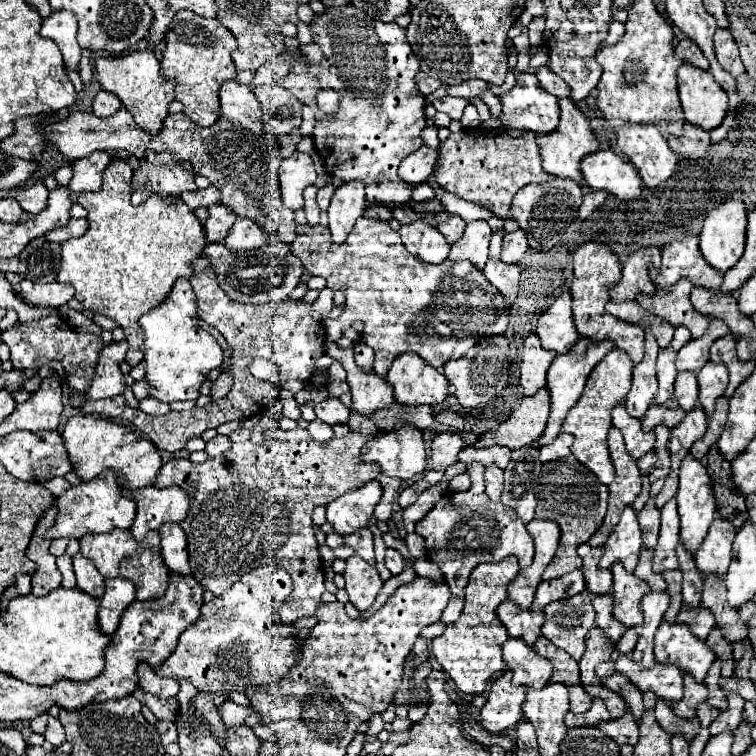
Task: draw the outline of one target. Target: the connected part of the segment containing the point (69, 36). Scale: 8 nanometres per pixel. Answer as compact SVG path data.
M54 11L48 19L42 21L40 35L44 39L52 39L62 57L64 57L64 69L68 71L80 71L80 45L76 41L76 17L70 11Z

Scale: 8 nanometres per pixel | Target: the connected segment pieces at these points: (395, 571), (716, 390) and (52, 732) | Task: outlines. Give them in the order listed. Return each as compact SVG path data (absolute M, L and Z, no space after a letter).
M386 549L386 567L392 575L400 575L404 571L404 559L396 549Z
M708 361L698 373L698 397L700 397L700 407L704 409L706 415L714 411L714 403L718 397L724 395L726 385L728 385L726 365Z
M48 717L48 727L44 731L44 737L46 737L46 741L50 741L56 747L62 745L66 741L64 739L64 727L62 727L62 723L58 719L54 719L54 717Z

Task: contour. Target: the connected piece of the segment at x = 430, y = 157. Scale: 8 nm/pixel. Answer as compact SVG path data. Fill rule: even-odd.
M422 147L418 151L414 151L410 157L406 157L402 161L402 165L398 167L398 177L402 177L402 181L406 181L408 185L422 185L428 181L430 173L434 171L434 163L438 159L438 153L430 147Z

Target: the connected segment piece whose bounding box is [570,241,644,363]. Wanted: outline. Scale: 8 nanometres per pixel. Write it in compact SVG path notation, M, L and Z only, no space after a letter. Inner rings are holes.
M584 243L574 253L574 279L572 279L572 319L574 327L580 333L580 337L594 339L594 343L602 339L614 341L614 345L630 355L634 363L642 361L644 353L644 329L638 325L630 325L624 321L618 321L616 317L608 315L604 311L604 305L608 303L610 295L608 291L618 283L618 277L622 275L622 267L618 263L618 257L602 243Z

